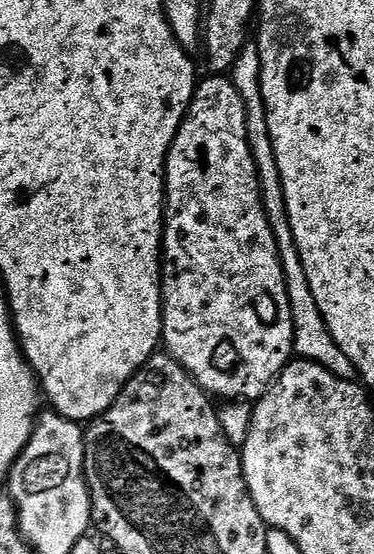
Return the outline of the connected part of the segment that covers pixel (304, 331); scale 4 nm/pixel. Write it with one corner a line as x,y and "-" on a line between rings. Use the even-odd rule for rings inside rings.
244,47
231,68
229,79
235,85
237,94
241,94
245,106
245,130
251,157
255,160
255,175
259,189
259,201
267,215
269,226
273,230
273,238
277,242
279,261
283,267
283,278
287,282
287,293
291,303
291,313
295,323
295,350
294,355
300,361
325,366
337,378
342,380
355,380
357,373
353,362
345,358
345,350
335,344
335,339
329,334
325,326
325,318
313,298
313,290
309,290
309,278
305,278
305,266
301,266
301,258
297,250
297,242
293,238
293,230
289,226
289,214
285,206
285,190
281,186
281,174
277,170
277,158
273,150
273,138
269,134
267,121
267,107
261,90
261,58
254,47

